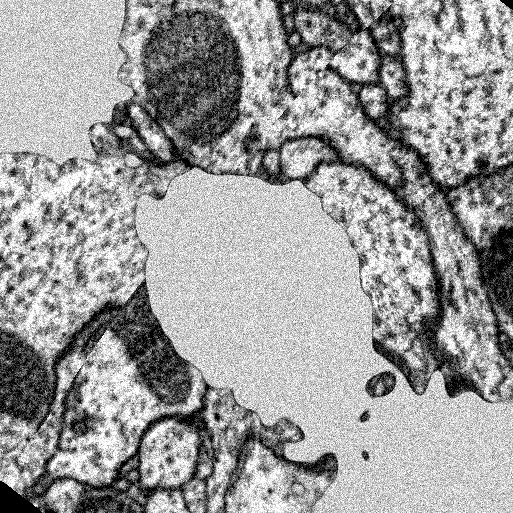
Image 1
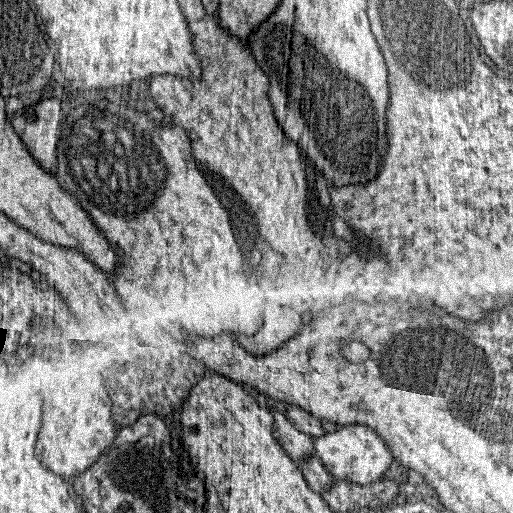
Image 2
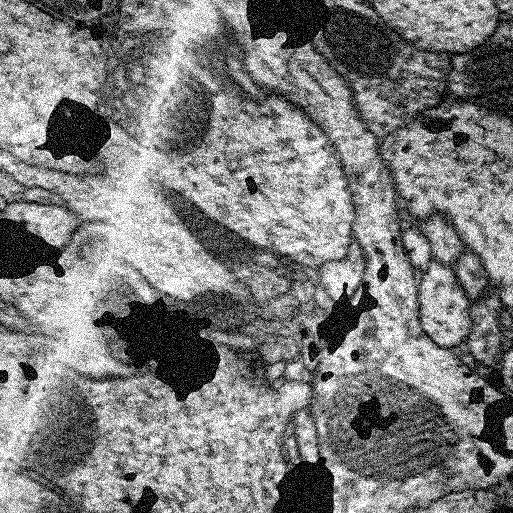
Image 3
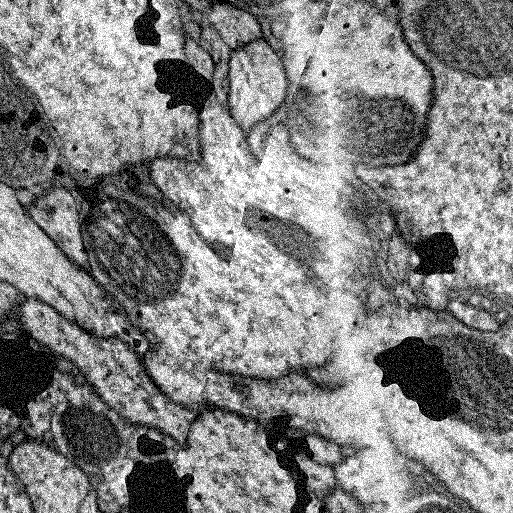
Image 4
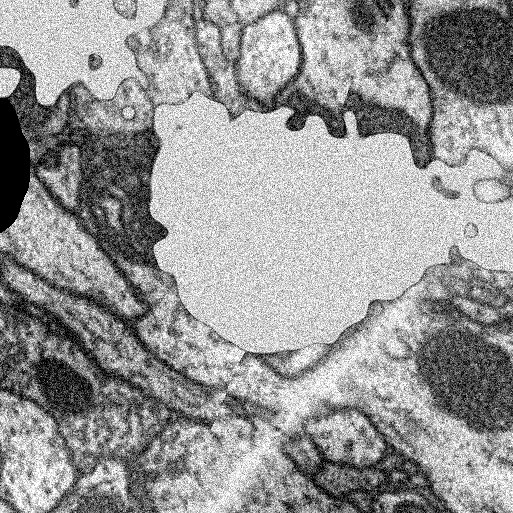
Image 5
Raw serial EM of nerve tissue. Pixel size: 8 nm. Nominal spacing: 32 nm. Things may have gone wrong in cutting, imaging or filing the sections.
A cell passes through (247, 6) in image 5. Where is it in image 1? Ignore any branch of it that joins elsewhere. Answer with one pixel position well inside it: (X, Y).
(168, 510)

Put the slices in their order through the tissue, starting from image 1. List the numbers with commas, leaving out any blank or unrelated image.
1, 3, 4, 2, 5

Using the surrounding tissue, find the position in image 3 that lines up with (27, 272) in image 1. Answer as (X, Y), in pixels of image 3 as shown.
(156, 450)

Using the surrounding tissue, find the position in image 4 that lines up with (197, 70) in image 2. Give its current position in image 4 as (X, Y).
(200, 158)

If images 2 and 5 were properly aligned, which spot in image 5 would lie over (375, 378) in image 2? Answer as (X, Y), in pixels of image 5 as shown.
(413, 374)

